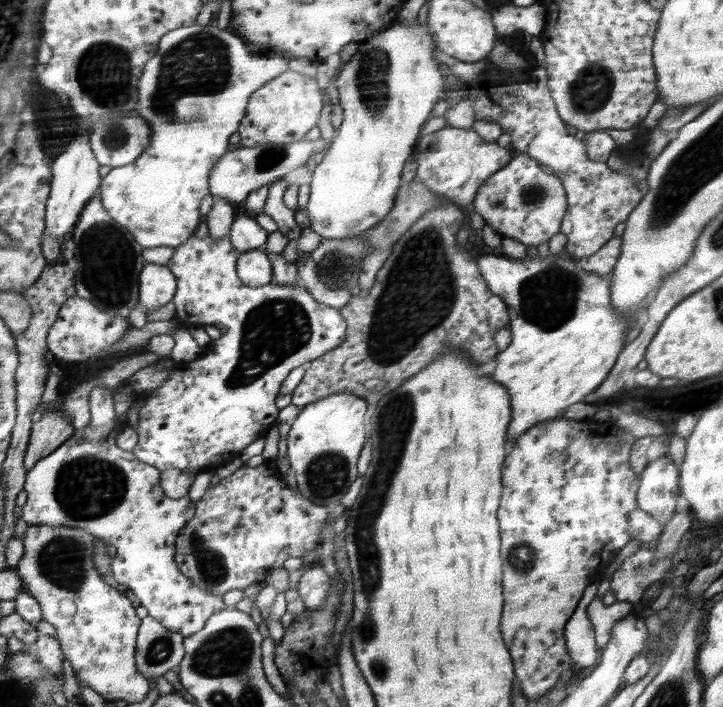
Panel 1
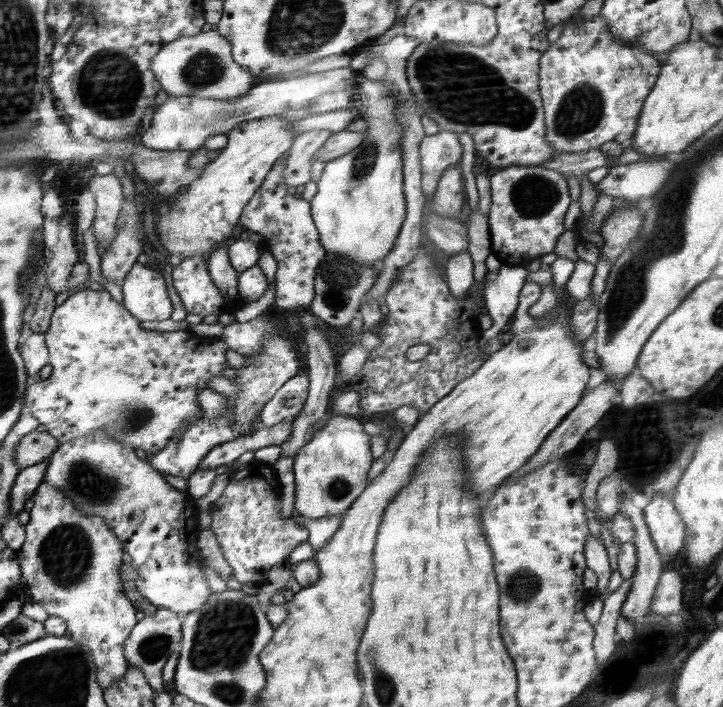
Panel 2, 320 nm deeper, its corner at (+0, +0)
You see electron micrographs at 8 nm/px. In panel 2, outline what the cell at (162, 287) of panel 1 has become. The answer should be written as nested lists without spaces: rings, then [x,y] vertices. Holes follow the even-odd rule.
[[[137,263],[127,274],[122,292],[122,304],[141,322],[170,318],[172,300],[168,298],[166,280],[158,270]]]

